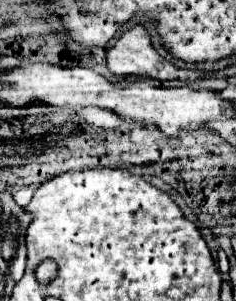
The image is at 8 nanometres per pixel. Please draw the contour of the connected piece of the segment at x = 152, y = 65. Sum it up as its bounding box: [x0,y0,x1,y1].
[107,25,203,81]

